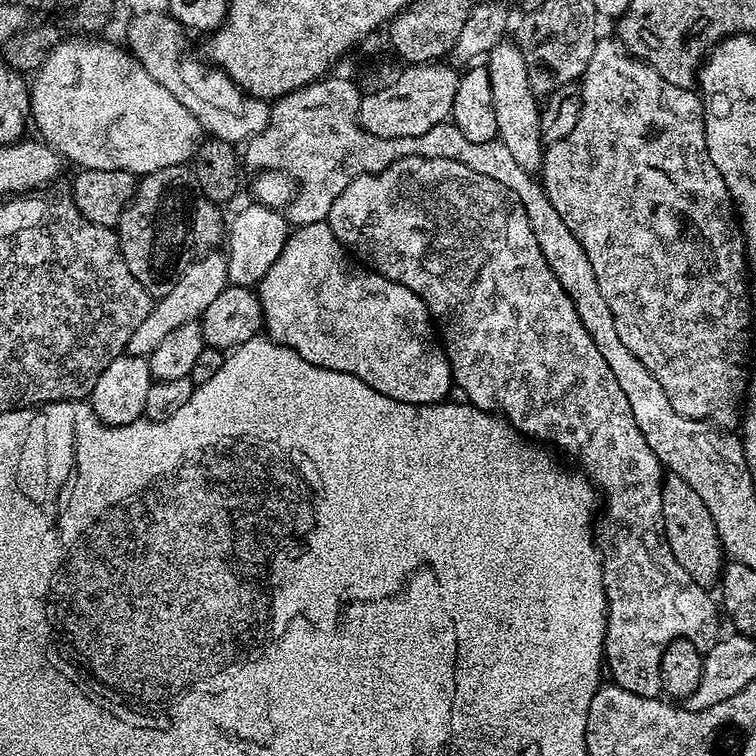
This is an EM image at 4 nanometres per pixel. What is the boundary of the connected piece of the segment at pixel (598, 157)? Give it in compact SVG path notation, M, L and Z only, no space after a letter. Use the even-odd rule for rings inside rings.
M601 35L597 39L594 46L594 54L590 54L590 62L586 62L586 70L578 81L580 113L578 114L578 122L574 122L574 130L570 130L570 134L566 134L560 140L551 141L544 149L544 163L542 165L544 193L550 198L554 210L558 210L558 218L562 218L562 222L566 222L570 234L574 234L574 238L578 238L578 242L582 246L586 258L590 258L590 266L594 266L594 278L598 278L598 290L602 290L602 298L606 298L606 306L610 306L610 314L614 314L614 330L618 330L618 338L622 338L623 344L626 345L626 350L630 350L630 354L634 354L634 358L638 358L638 362L642 362L642 366L646 366L646 370L650 370L650 374L654 374L654 378L658 378L662 390L666 390L666 398L670 398L670 406L674 406L674 410L678 410L678 414L689 416L695 420L706 420L709 424L721 430L736 430L742 424L742 405L745 403L748 394L748 382L750 379L750 373L748 373L748 355L752 352L752 300L748 297L748 275L750 275L750 269L746 259L744 233L732 202L732 195L728 193L726 182L722 182L722 174L718 174L718 166L714 166L714 162L710 162L710 154L706 150L704 101L700 99L699 95L692 88L679 88L670 82L666 82L666 78L662 78L662 74L658 74L658 70L651 68L648 65L648 61L639 60L638 57L633 56L620 43L619 39L613 38L611 35L609 36ZM647 184L652 184L652 193L649 196L644 193L644 187Z

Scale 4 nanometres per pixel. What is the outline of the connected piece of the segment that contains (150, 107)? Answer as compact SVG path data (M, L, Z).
M104 38L80 39L84 40L61 39L31 77L30 120L40 131L39 139L60 153L65 161L80 164L76 166L81 169L126 170L141 177L163 167L187 165L202 140L202 129L194 114L162 82L154 82L131 51L100 40Z

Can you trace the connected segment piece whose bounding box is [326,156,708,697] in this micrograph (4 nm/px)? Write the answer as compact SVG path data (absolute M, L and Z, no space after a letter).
M403 156L401 160L394 161L389 168L384 168L381 172L366 172L363 176L354 178L350 182L350 186L346 186L346 190L342 190L342 194L338 194L338 198L334 198L334 206L330 206L330 214L326 223L353 257L361 256L365 260L361 261L373 272L378 274L388 272L385 277L387 280L394 282L404 280L402 286L414 290L414 294L418 294L418 298L422 298L422 302L428 308L429 316L432 317L435 327L438 329L444 353L447 354L452 367L452 379L455 387L459 388L461 384L464 384L464 387L459 390L460 392L468 388L462 396L473 408L479 408L482 412L499 414L508 421L511 427L516 429L517 433L534 440L536 428L532 428L532 400L528 400L528 396L544 396L544 384L548 384L548 380L556 380L556 384L568 384L568 388L572 388L572 376L576 376L576 372L580 372L580 376L592 376L592 380L596 380L596 436L556 436L556 441L552 446L560 450L563 449L576 458L581 464L579 467L602 495L602 516L604 512L605 520L601 524L599 521L596 537L603 566L603 586L606 590L606 602L608 603L608 633L604 635L604 659L607 675L608 672L612 675L609 676L611 683L634 695L659 697L661 695L660 663L662 654L666 650L664 640L668 640L668 636L664 636L664 632L660 632L660 628L664 628L664 624L660 624L660 620L656 620L656 616L660 616L660 612L656 612L656 604L660 604L660 600L664 600L664 588L684 588L684 592L688 592L688 596L696 596L696 600L704 600L708 592L700 588L698 582L694 582L694 578L690 578L690 574L686 574L686 570L682 570L682 566L678 566L678 558L674 557L674 552L665 542L664 526L661 522L661 486L666 475L663 464L650 446L646 445L646 438L643 437L642 430L639 429L634 414L631 413L630 402L627 401L622 386L618 385L618 378L614 376L606 358L599 353L589 331L578 318L576 307L572 305L572 299L564 293L564 287L558 282L554 270L546 262L546 258L538 246L538 238L530 226L530 218L520 199L506 186L502 186L502 182L494 182L494 178L490 178L486 174L478 174L478 170L470 170L470 166L462 166L462 162L454 162L450 158Z

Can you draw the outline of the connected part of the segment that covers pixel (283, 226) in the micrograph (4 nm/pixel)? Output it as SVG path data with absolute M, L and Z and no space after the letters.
M255 202L249 204L226 228L227 278L231 287L253 287L263 280L270 266L281 256L290 231L287 217L281 211Z

